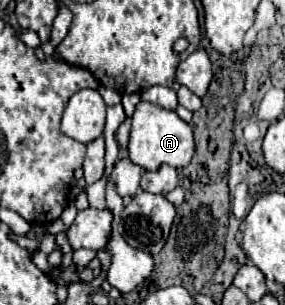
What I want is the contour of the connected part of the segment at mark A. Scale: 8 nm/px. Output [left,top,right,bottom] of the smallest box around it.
[127,100,195,172]

